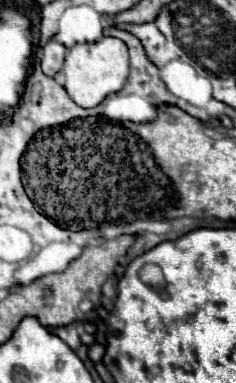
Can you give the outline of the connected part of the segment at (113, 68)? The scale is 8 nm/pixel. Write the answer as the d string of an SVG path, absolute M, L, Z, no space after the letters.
M104 37L98 43L74 45L66 53L62 73L66 77L64 89L68 91L70 99L84 109L96 107L110 93L116 93L124 87L126 77L128 77L128 49L120 39L114 39L114 37Z

